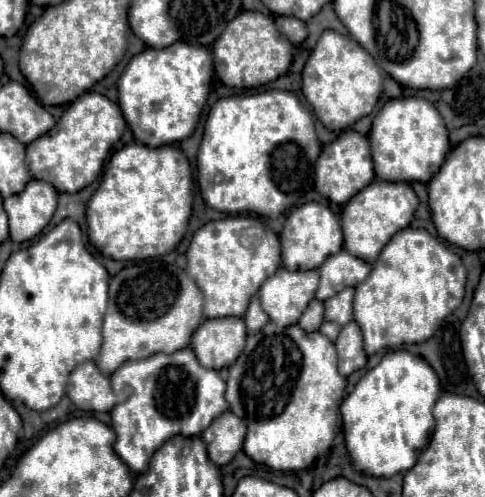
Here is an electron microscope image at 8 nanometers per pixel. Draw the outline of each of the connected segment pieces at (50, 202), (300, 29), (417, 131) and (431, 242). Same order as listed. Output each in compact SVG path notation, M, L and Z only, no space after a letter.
M29 181L25 191L5 199L5 211L9 215L9 233L15 243L37 237L51 221L57 209L57 191L49 183Z
M275 17L277 29L293 43L293 45L301 45L307 37L307 27L301 19L297 17Z
M419 97L387 101L373 119L369 141L375 175L389 183L429 183L451 149L449 133L439 111L427 99Z
M403 229L385 245L379 259L373 263L371 275L365 283L355 287L355 299L353 299L353 311L355 311L355 323L361 327L363 339L365 339L365 351L367 355L373 355L383 349L399 349L403 345L415 345L427 341L439 323L451 315L463 301L467 285L467 271L461 263L461 259L447 249L439 239L431 237L425 229Z

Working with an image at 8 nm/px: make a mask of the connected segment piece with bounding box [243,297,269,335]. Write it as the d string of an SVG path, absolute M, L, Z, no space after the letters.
M253 297L253 299L251 299L249 309L247 309L247 313L243 315L243 319L245 319L245 325L249 327L249 335L255 335L257 331L261 331L261 329L269 323L269 317L267 317L265 311L261 309L259 297Z

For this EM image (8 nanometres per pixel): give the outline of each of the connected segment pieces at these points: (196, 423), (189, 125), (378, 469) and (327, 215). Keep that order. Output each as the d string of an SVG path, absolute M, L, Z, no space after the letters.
M191 347L173 355L157 353L143 361L127 361L111 375L111 385L113 389L131 389L127 401L113 407L111 419L117 433L115 453L133 473L145 473L149 459L167 439L173 435L201 435L217 415L229 409L225 381L217 371L201 367Z
M173 43L165 49L145 49L139 55L135 55L125 73L117 81L119 91L119 107L125 115L125 121L129 123L135 139L139 143L145 143L147 147L161 147L161 145L173 145L183 139L187 139L201 117L201 111L209 97L213 77L213 55L209 49L201 45L189 45L189 43Z
M409 351L387 353L377 367L373 367L359 379L355 389L341 403L345 445L353 465L371 477L385 477L385 479L409 471L429 443L431 431L435 427L431 411L439 395L441 395L441 385L437 373L433 371L433 367L429 367L429 363L423 357L411 355Z
M303 203L301 207L291 209L285 219L279 239L281 239L281 249L283 249L281 259L283 259L283 265L289 267L289 271L317 269L329 255L335 255L337 251L343 249L339 219L329 207L321 203Z

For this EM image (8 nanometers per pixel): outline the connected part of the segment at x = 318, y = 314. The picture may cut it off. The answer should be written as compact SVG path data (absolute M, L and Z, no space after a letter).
M313 299L309 307L303 311L303 315L299 317L299 327L305 331L317 331L321 323L323 323L323 303Z

